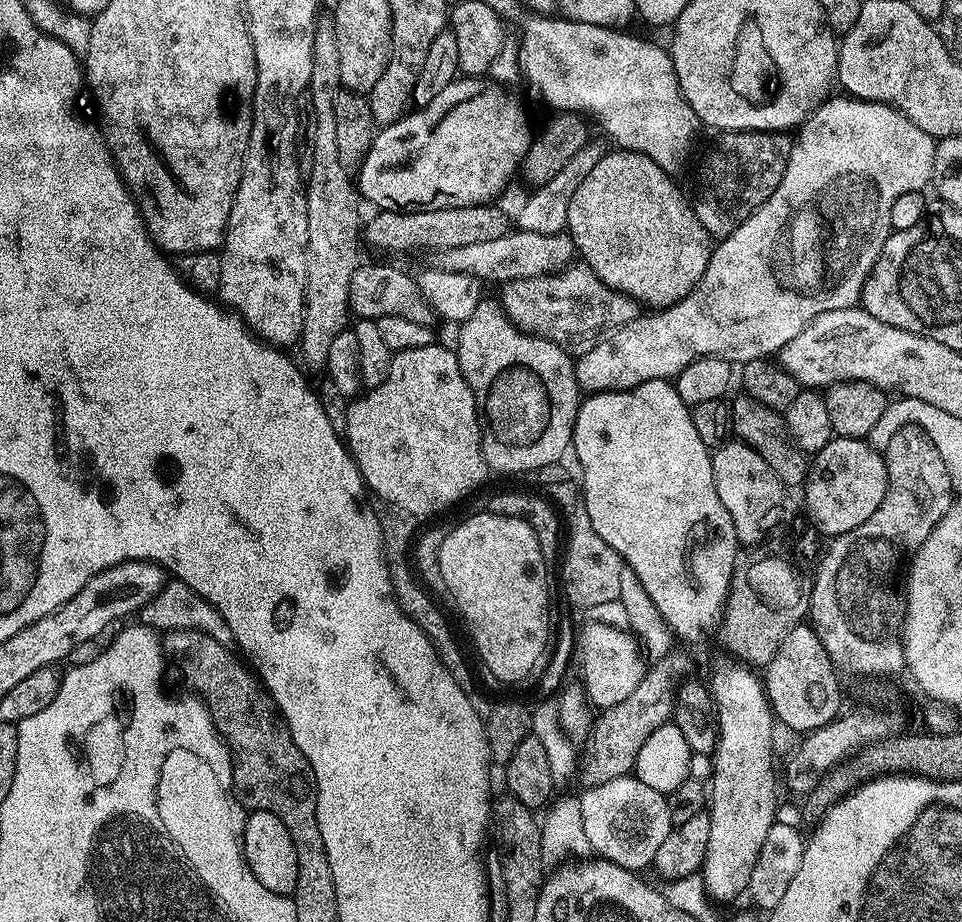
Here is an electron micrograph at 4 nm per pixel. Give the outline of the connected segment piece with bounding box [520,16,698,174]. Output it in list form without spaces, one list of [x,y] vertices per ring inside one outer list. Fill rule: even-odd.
[[[536,16],[525,26],[524,37],[520,40],[520,64],[529,82],[540,91],[541,98],[552,110],[579,112],[593,121],[596,119],[612,135],[613,145],[649,156],[658,162],[663,172],[669,174],[675,173],[675,168],[687,158],[698,121],[690,102],[686,102],[682,94],[676,67],[667,47],[659,48],[640,36],[631,36],[628,30]]]

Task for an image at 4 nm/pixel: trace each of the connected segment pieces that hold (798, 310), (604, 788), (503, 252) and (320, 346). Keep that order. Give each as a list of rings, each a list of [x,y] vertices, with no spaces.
[[[855,98],[836,99],[825,100],[824,105],[817,112],[812,113],[803,124],[799,125],[798,131],[795,133],[797,136],[794,136],[792,153],[788,156],[786,174],[782,174],[782,182],[774,190],[774,194],[770,194],[770,198],[766,198],[766,202],[762,202],[762,206],[758,206],[758,210],[754,210],[754,214],[750,218],[746,218],[746,222],[742,222],[742,226],[738,226],[738,230],[734,230],[734,234],[730,234],[725,240],[719,241],[713,247],[712,257],[706,266],[706,274],[702,274],[694,291],[678,303],[648,314],[652,316],[641,314],[623,324],[622,327],[612,329],[603,338],[597,340],[590,351],[582,354],[575,361],[576,380],[585,393],[621,392],[622,390],[630,390],[634,386],[642,386],[642,382],[650,382],[651,380],[671,381],[680,372],[686,370],[692,362],[696,359],[702,359],[704,356],[720,356],[731,362],[772,358],[779,353],[781,348],[784,348],[786,342],[790,342],[790,338],[797,336],[816,316],[826,314],[830,310],[855,308],[861,303],[866,278],[872,273],[874,262],[878,262],[878,258],[882,254],[882,246],[886,246],[888,237],[893,233],[890,209],[901,194],[924,192],[931,185],[934,150],[937,141],[930,134],[926,134],[926,130],[922,130],[917,124],[912,123],[904,113],[897,112],[891,104],[878,104],[874,100]]]
[[[634,774],[619,776],[610,782],[593,784],[583,789],[578,799],[582,806],[582,830],[586,830],[586,842],[589,849],[599,859],[609,860],[612,864],[622,866],[626,870],[639,873],[640,868],[648,868],[652,863],[654,854],[658,854],[658,846],[666,842],[666,838],[672,833],[672,815],[668,809],[668,796],[652,787],[646,786],[646,782],[639,780]]]
[[[509,230],[502,238],[493,238],[491,242],[474,242],[471,246],[442,248],[433,251],[431,256],[431,267],[450,270],[454,274],[470,274],[481,282],[507,282],[518,278],[541,276],[573,263],[574,245],[572,237],[567,234],[534,234]]]
[[[320,14],[316,18],[316,29],[314,30],[314,54],[312,55],[312,69],[310,70],[310,82],[308,83],[307,91],[312,92],[312,100],[310,106],[314,110],[314,118],[318,131],[314,133],[314,171],[312,171],[306,178],[306,195],[308,201],[306,202],[306,234],[308,235],[308,261],[306,262],[306,290],[304,291],[304,321],[302,322],[302,334],[300,335],[300,342],[298,351],[304,355],[303,363],[309,364],[312,368],[323,369],[328,363],[328,355],[330,354],[330,345],[333,344],[334,338],[338,338],[338,334],[342,334],[350,324],[350,309],[348,307],[348,291],[350,290],[350,278],[354,278],[354,270],[360,267],[362,257],[360,257],[360,240],[362,244],[362,220],[360,224],[360,204],[362,205],[361,197],[358,195],[357,185],[350,177],[349,169],[342,166],[342,162],[338,162],[338,137],[336,128],[334,126],[334,102],[332,101],[335,96],[342,91],[340,79],[342,78],[342,69],[340,65],[340,58],[338,58],[338,30],[334,26],[331,15]]]

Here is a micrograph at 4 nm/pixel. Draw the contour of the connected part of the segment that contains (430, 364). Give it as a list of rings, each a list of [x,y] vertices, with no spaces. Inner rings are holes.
[[[440,342],[393,355],[386,382],[367,389],[349,403],[346,443],[365,485],[371,491],[373,488],[383,503],[406,510],[413,518],[432,516],[458,503],[467,492],[474,491],[490,476],[480,445],[480,415],[476,412],[476,399],[466,378],[462,378],[455,351],[451,347],[443,348]]]

